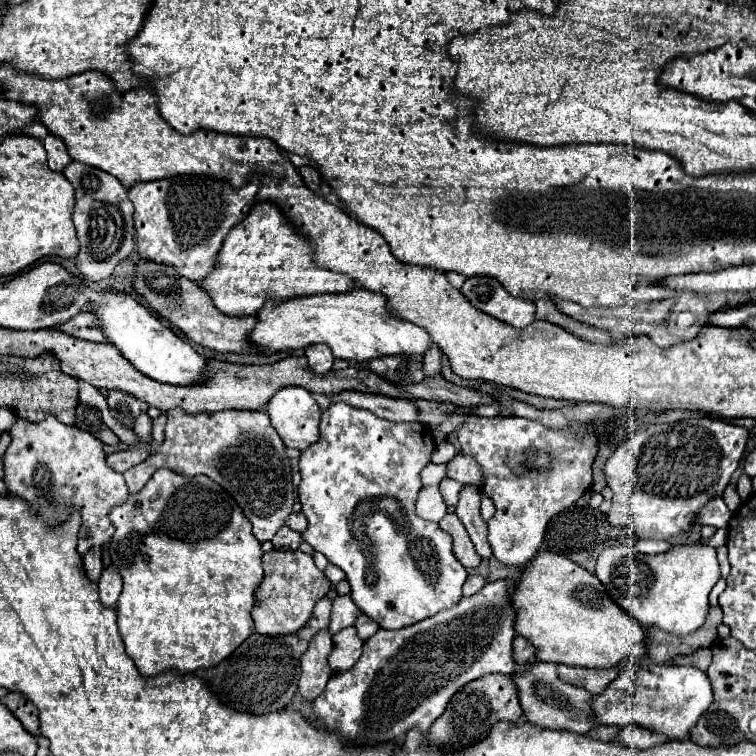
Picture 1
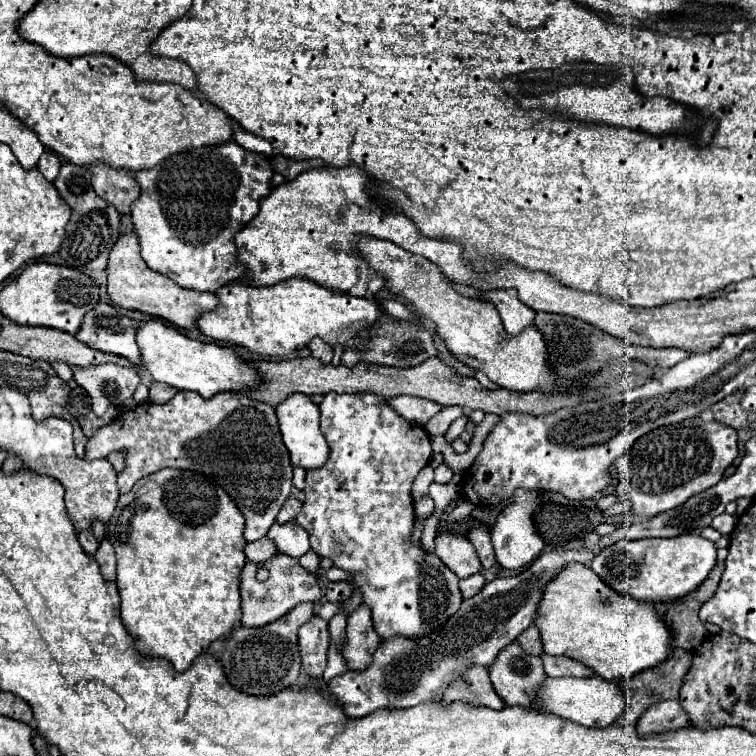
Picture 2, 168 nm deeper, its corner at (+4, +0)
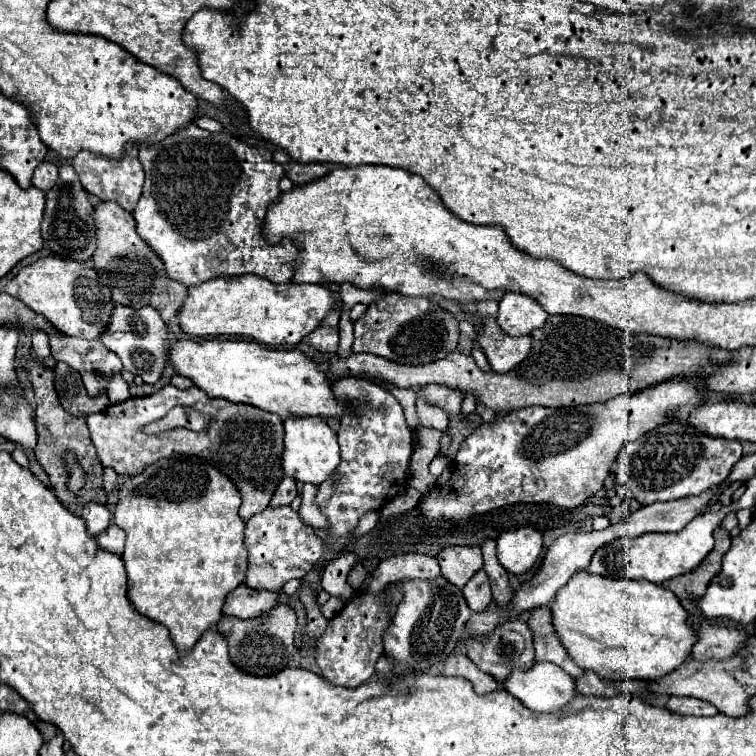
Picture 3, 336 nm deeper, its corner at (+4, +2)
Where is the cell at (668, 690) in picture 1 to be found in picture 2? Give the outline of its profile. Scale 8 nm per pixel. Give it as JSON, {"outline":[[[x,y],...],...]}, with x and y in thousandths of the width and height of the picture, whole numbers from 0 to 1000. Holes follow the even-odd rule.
{"outline":[[[780,894],[780,897],[725,897],[709,921],[714,926],[712,931],[746,950],[757,952],[770,960],[807,960],[815,950],[820,950],[828,939],[828,921],[820,915],[820,905],[812,899],[799,899],[794,894]]]}

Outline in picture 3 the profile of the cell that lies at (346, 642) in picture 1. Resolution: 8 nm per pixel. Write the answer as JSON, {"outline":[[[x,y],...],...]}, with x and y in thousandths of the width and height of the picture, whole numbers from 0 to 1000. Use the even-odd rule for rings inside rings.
{"outline":[[[463,730],[439,741],[426,759],[426,778],[437,788],[455,788],[458,791],[455,796],[463,796],[463,791],[468,788],[468,780],[458,772],[458,762],[468,746],[471,746],[471,735]]]}

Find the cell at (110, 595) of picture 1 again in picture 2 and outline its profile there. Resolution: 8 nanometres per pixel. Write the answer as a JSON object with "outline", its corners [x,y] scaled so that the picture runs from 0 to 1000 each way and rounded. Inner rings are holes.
{"outline":[[[138,714],[124,735],[124,741],[130,743],[132,749],[132,757],[138,762],[138,767],[143,770],[151,770],[153,767],[153,738],[151,738],[151,725],[143,714]]]}

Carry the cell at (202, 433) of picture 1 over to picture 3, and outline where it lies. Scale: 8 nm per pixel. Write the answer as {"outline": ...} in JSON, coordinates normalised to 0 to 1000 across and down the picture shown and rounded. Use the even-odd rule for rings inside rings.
{"outline":[[[222,508],[198,524],[169,526],[161,534],[148,534],[138,545],[119,548],[116,566],[119,566],[119,579],[132,606],[132,614],[138,619],[151,619],[153,627],[161,627],[161,630],[177,630],[188,624],[196,614],[212,606],[235,603],[235,601],[254,601],[254,603],[265,603],[275,608],[291,624],[307,632],[310,640],[315,643],[320,653],[317,683],[323,685],[323,690],[357,667],[357,659],[376,627],[373,622],[373,595],[376,595],[373,553],[360,545],[354,548],[331,534],[310,534],[296,526],[278,526],[262,511],[238,516]],[[230,537],[251,537],[251,540],[278,548],[280,550],[278,566],[265,574],[257,574],[254,569],[241,569],[241,566],[209,571],[209,574],[190,574],[185,569],[188,563],[217,550]]]}

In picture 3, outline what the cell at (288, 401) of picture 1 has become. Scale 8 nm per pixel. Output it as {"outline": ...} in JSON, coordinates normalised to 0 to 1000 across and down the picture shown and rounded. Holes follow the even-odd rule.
{"outline":[[[384,550],[376,556],[376,598],[373,598],[373,619],[381,630],[397,638],[410,638],[423,643],[434,632],[444,630],[450,614],[450,595],[444,574],[426,553],[392,553]]]}

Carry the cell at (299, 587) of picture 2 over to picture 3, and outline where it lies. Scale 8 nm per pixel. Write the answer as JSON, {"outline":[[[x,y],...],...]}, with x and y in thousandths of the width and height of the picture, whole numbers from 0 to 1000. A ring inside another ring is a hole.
{"outline":[[[317,772],[312,780],[302,786],[294,810],[299,815],[312,815],[320,820],[339,817],[347,810],[365,802],[365,791],[368,791],[365,783],[352,783],[352,780],[344,783],[344,780],[328,778],[325,772]]]}

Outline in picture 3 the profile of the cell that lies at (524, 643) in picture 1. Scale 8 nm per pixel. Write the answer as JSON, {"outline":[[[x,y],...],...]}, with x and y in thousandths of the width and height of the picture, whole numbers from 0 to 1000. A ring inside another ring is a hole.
{"outline":[[[717,802],[714,807],[706,807],[698,817],[698,828],[706,839],[712,841],[722,841],[722,839],[730,839],[733,836],[733,828],[730,828],[730,810],[728,810],[728,802]]]}

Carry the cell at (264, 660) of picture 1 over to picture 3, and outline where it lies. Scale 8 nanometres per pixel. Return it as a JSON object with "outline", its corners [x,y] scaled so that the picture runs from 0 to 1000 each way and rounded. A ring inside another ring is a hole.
{"outline":[[[362,802],[360,807],[344,812],[344,817],[317,820],[307,815],[294,815],[286,825],[288,836],[299,841],[304,854],[304,873],[312,884],[336,894],[360,894],[370,889],[381,873],[386,873],[389,836],[392,836],[392,812],[384,802]]]}

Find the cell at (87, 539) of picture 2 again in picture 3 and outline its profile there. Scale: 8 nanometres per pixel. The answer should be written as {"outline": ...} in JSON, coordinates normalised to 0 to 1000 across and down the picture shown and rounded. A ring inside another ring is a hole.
{"outline":[[[116,664],[116,669],[111,669],[111,675],[108,675],[108,685],[116,693],[116,704],[122,709],[130,709],[132,704],[138,704],[140,696],[146,696],[148,680],[146,680],[146,675],[138,667]]]}

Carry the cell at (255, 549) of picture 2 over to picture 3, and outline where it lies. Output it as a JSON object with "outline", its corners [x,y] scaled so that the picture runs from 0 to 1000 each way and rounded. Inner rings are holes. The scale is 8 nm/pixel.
{"outline":[[[384,669],[352,672],[325,690],[328,759],[323,772],[336,780],[373,783],[373,775],[386,765],[402,765],[429,730],[429,717],[413,696],[407,696]]]}

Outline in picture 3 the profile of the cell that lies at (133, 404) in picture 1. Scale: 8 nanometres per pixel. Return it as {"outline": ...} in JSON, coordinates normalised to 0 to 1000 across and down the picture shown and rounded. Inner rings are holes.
{"outline":[[[66,444],[66,466],[74,476],[103,489],[119,524],[143,511],[148,492],[161,489],[159,474],[135,458],[132,450],[111,450],[95,444]]]}

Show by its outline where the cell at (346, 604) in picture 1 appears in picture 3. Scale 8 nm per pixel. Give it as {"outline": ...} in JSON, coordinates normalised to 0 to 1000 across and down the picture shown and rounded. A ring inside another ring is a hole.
{"outline":[[[437,791],[423,807],[426,807],[426,812],[429,812],[429,817],[434,820],[434,817],[439,817],[439,815],[444,815],[450,807],[455,804],[455,796],[450,794],[450,791]]]}

